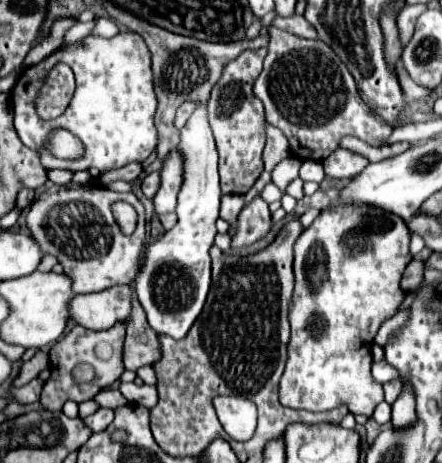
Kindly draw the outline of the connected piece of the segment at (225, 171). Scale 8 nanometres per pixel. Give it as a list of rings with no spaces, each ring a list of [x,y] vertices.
[[[267,48],[259,50],[243,50],[235,60],[231,60],[219,78],[219,82],[211,90],[209,120],[211,130],[219,150],[219,178],[221,178],[221,194],[241,194],[245,196],[259,174],[263,172],[261,152],[265,146],[265,114],[261,100],[253,94],[253,82],[263,70]]]

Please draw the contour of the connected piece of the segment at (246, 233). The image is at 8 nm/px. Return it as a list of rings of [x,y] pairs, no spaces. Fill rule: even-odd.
[[[257,194],[239,214],[237,218],[237,232],[231,238],[231,246],[247,246],[265,236],[271,228],[271,214],[267,202]]]

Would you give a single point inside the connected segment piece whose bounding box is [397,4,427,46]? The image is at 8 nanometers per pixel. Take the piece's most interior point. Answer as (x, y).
(406, 21)

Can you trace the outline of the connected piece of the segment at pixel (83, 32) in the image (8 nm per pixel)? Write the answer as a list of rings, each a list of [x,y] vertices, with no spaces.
[[[97,18],[91,20],[91,22],[79,22],[79,24],[75,24],[75,26],[65,34],[63,44],[67,44],[67,42],[75,42],[75,40],[81,40],[83,36],[87,36],[87,34],[95,28],[95,22],[97,22]]]

